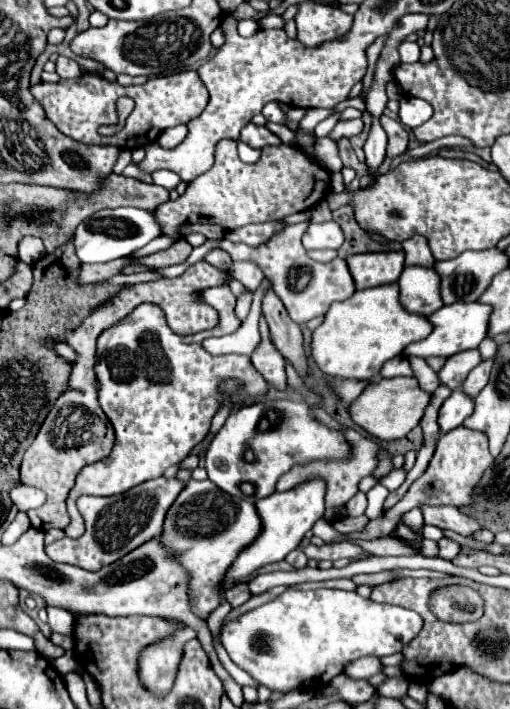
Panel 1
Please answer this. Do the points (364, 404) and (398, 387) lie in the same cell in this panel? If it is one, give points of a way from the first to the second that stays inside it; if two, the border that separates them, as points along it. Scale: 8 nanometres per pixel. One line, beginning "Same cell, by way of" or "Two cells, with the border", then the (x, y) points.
Same cell, by way of (379, 389)

